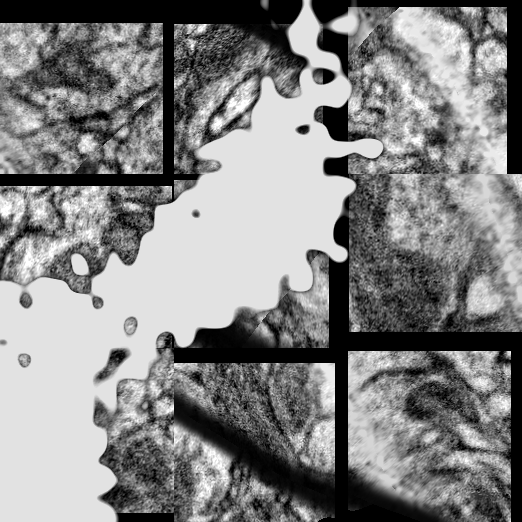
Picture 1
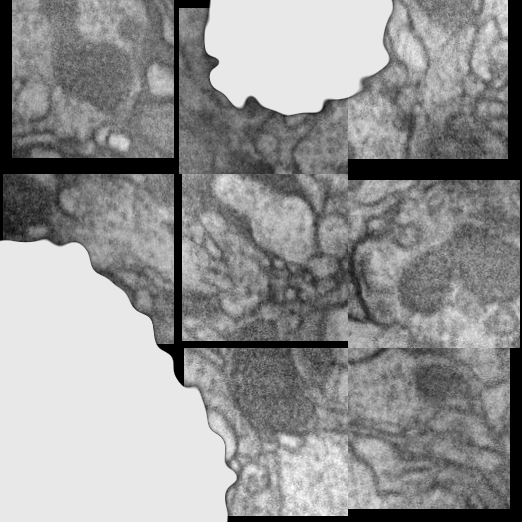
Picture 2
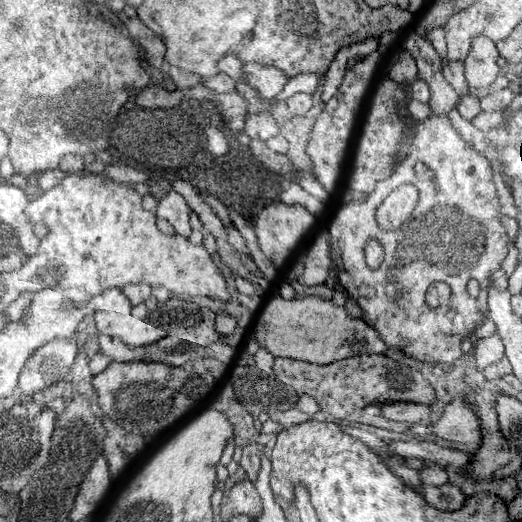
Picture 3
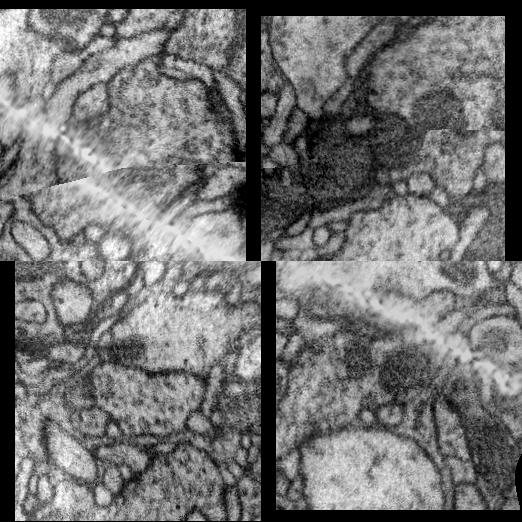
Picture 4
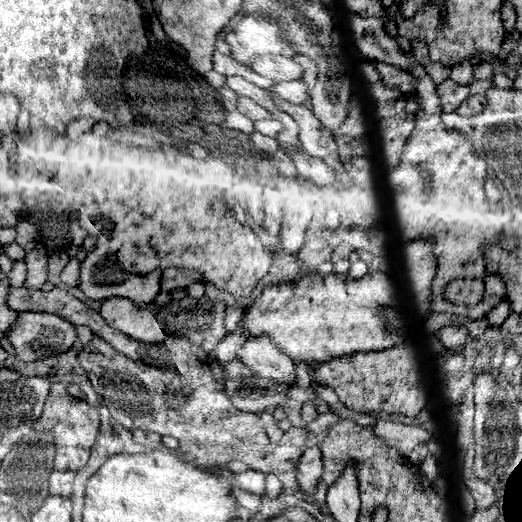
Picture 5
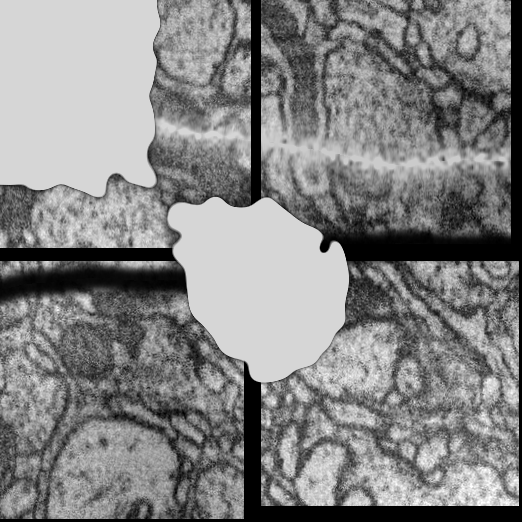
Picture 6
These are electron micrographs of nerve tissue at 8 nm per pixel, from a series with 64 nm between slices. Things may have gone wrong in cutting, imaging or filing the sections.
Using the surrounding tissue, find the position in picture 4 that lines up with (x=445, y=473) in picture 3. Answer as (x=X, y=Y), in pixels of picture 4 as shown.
(x=100, y=471)

